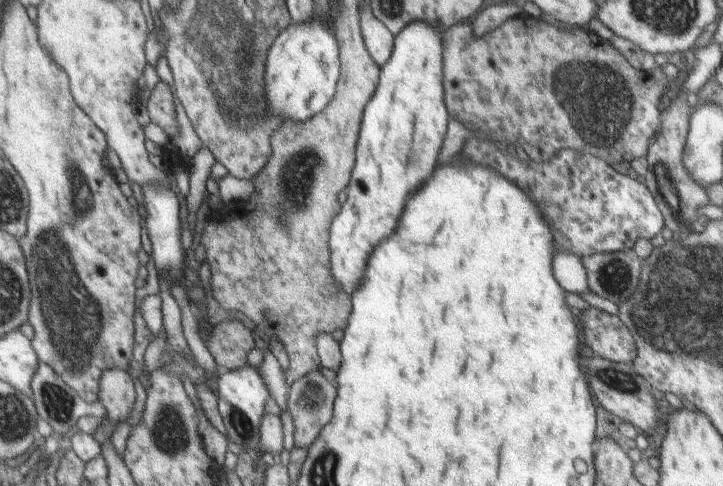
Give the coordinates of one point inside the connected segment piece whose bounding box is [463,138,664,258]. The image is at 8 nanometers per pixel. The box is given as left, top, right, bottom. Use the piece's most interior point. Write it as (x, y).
(593, 209)

